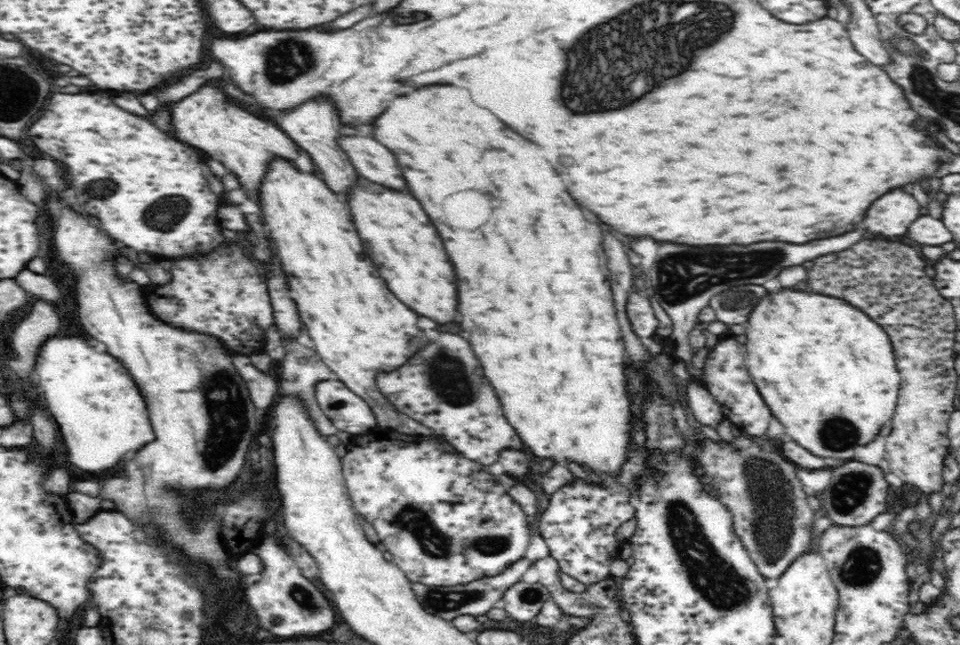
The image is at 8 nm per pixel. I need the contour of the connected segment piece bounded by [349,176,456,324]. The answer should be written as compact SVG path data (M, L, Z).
M362 176L357 179L356 186L349 191L349 194L352 194L350 208L356 220L358 234L364 240L380 276L388 282L388 288L420 316L426 316L438 324L452 322L456 318L456 272L452 270L452 262L448 262L448 252L444 250L444 242L440 242L440 234L436 234L432 220L422 210L416 198L360 178Z

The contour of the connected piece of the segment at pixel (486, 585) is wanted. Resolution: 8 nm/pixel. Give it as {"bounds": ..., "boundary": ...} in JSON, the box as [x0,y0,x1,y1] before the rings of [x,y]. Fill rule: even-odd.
{"bounds":[411,558,532,620],"boundary":[[[522,558],[522,560],[514,562],[514,564],[510,566],[512,570],[506,570],[506,574],[500,574],[500,576],[494,576],[494,578],[484,578],[484,580],[472,582],[472,584],[468,584],[468,586],[440,586],[440,588],[434,588],[434,586],[415,583],[412,584],[411,587],[423,608],[430,615],[442,616],[442,618],[446,618],[446,620],[454,620],[454,618],[464,616],[464,614],[477,616],[478,614],[484,614],[486,610],[490,610],[492,604],[502,598],[504,590],[508,590],[512,584],[521,581],[522,574],[524,574],[532,564],[530,559]]]}

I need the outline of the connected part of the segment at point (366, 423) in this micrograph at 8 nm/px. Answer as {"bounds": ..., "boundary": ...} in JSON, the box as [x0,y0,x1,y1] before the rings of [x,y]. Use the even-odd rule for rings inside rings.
{"bounds":[314,378,377,438],"boundary":[[[338,378],[317,383],[314,399],[332,424],[339,431],[348,432],[354,438],[372,430],[377,424],[368,404],[350,392]]]}

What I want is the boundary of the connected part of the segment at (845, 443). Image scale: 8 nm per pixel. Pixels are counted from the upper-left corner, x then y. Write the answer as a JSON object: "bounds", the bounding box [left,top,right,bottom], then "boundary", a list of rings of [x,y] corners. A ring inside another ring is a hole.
{"bounds":[746,290,900,460],"boundary":[[[784,290],[782,294],[768,294],[752,312],[750,316],[750,328],[748,328],[748,354],[746,354],[746,366],[750,370],[752,380],[756,382],[764,402],[768,404],[768,408],[772,410],[772,414],[786,426],[788,434],[806,450],[810,450],[814,456],[820,458],[836,458],[836,460],[855,460],[856,448],[866,446],[870,442],[876,440],[876,436],[880,434],[882,426],[891,420],[896,404],[899,401],[900,392],[900,374],[896,370],[896,358],[894,358],[894,350],[890,344],[890,338],[874,319],[868,318],[862,310],[848,306],[846,302],[838,300],[838,298],[828,298],[828,296],[820,296],[820,294],[806,294],[806,292],[792,292],[792,290]]]}

